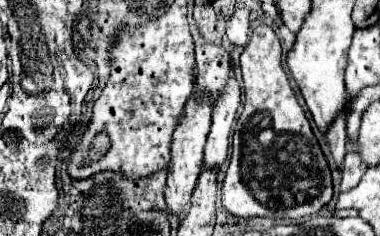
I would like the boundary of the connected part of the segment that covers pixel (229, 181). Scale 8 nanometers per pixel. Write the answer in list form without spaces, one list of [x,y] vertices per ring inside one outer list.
[[[258,25],[252,31],[250,43],[240,55],[240,69],[244,79],[244,111],[236,123],[232,159],[222,181],[222,205],[238,217],[300,219],[318,213],[326,203],[330,203],[334,195],[332,175],[326,157],[318,145],[318,139],[312,133],[310,121],[302,111],[300,103],[296,101],[290,81],[282,69],[282,49],[272,27]]]

